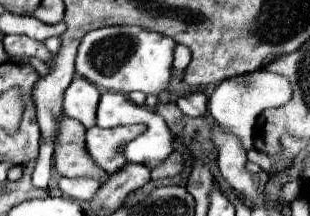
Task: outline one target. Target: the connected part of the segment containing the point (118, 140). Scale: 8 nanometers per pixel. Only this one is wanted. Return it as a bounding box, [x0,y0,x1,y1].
[86,125,146,173]

